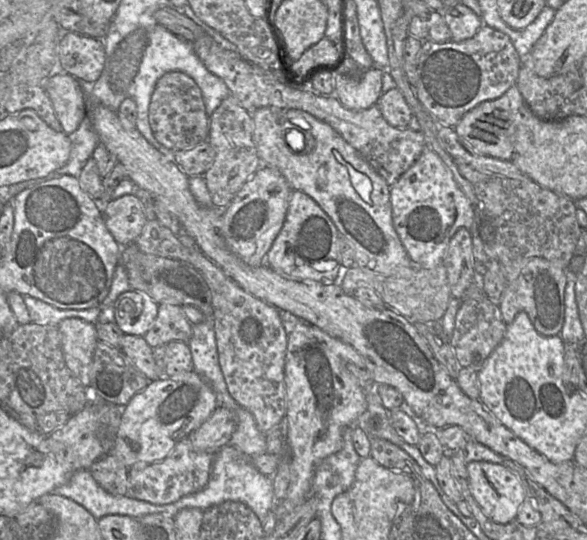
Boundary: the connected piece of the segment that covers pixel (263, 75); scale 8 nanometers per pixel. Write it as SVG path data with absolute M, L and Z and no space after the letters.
M208 36L190 43L205 67L226 83L231 95L250 114L263 107L277 110L297 109L311 114L339 133L389 186L394 185L416 162L426 147L426 138L422 131L414 131L409 127L406 129L392 127L384 119L377 104L365 110L350 110L335 96L316 94L310 89L290 87L283 80L278 81L270 73L242 59L238 53L222 49Z

